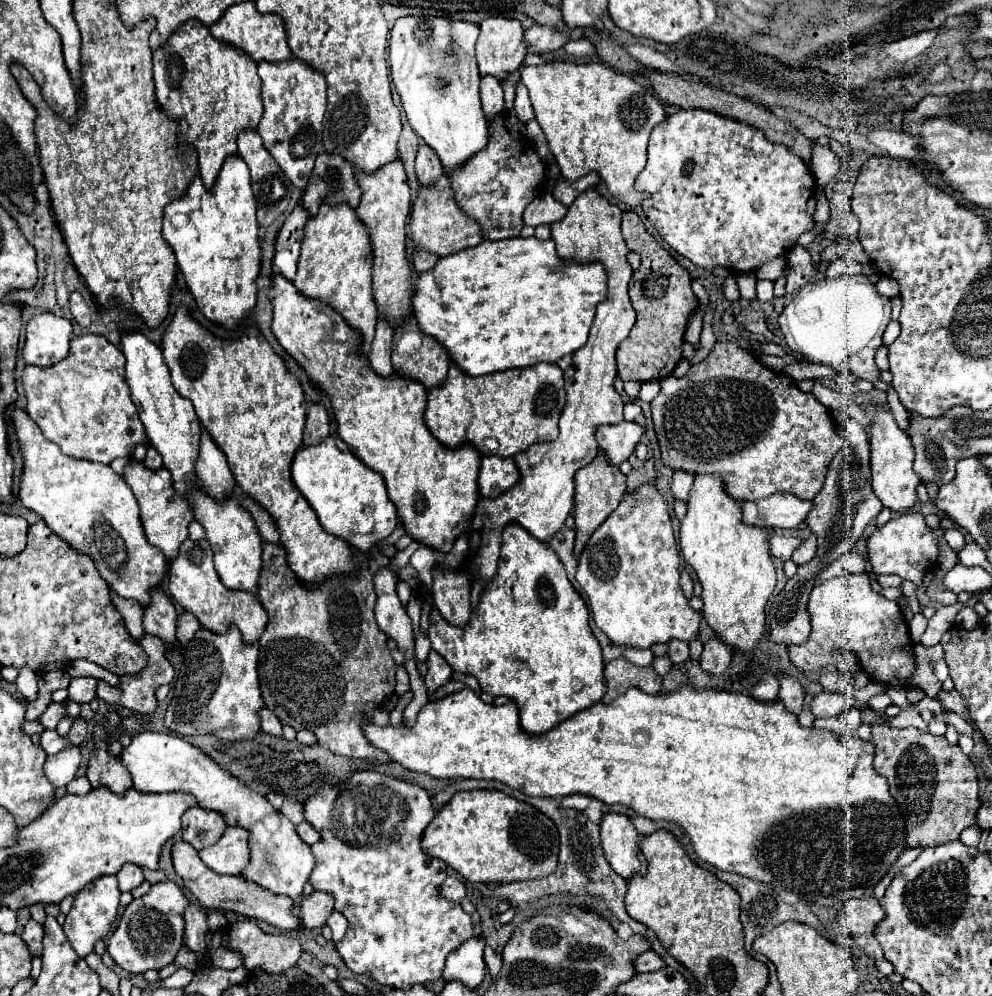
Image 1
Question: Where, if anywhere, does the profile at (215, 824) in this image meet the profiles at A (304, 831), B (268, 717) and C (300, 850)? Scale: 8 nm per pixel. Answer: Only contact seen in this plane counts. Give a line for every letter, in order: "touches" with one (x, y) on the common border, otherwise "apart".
A: apart
B: apart
C: touches (214, 810)

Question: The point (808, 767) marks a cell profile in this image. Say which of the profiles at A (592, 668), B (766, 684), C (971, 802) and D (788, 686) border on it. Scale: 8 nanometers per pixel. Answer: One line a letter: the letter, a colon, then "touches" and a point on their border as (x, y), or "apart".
A: touches (550, 728)
B: touches (762, 700)
C: touches (889, 793)
D: touches (785, 708)

